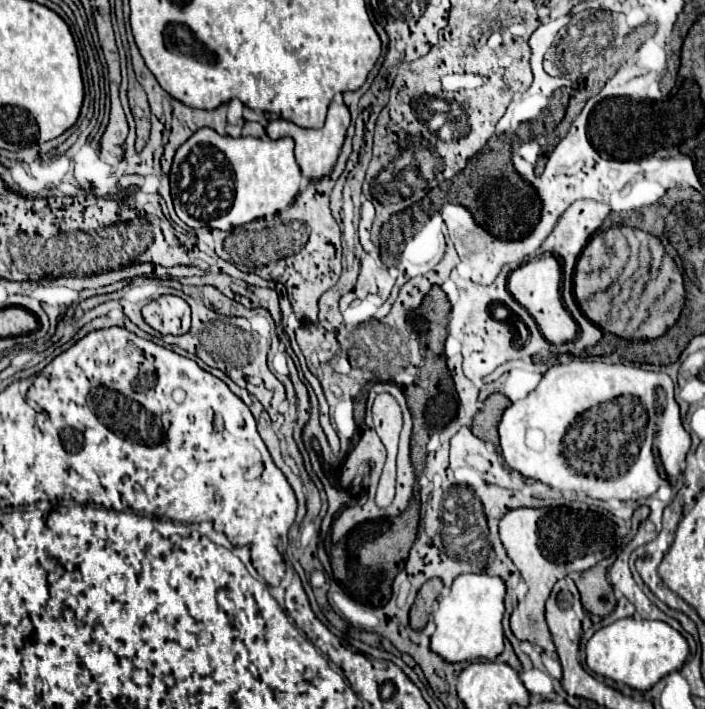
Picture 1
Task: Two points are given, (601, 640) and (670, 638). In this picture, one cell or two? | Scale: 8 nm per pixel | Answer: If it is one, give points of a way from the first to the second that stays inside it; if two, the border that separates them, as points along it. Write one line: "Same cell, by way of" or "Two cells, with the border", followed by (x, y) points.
Same cell, by way of (662, 633)

